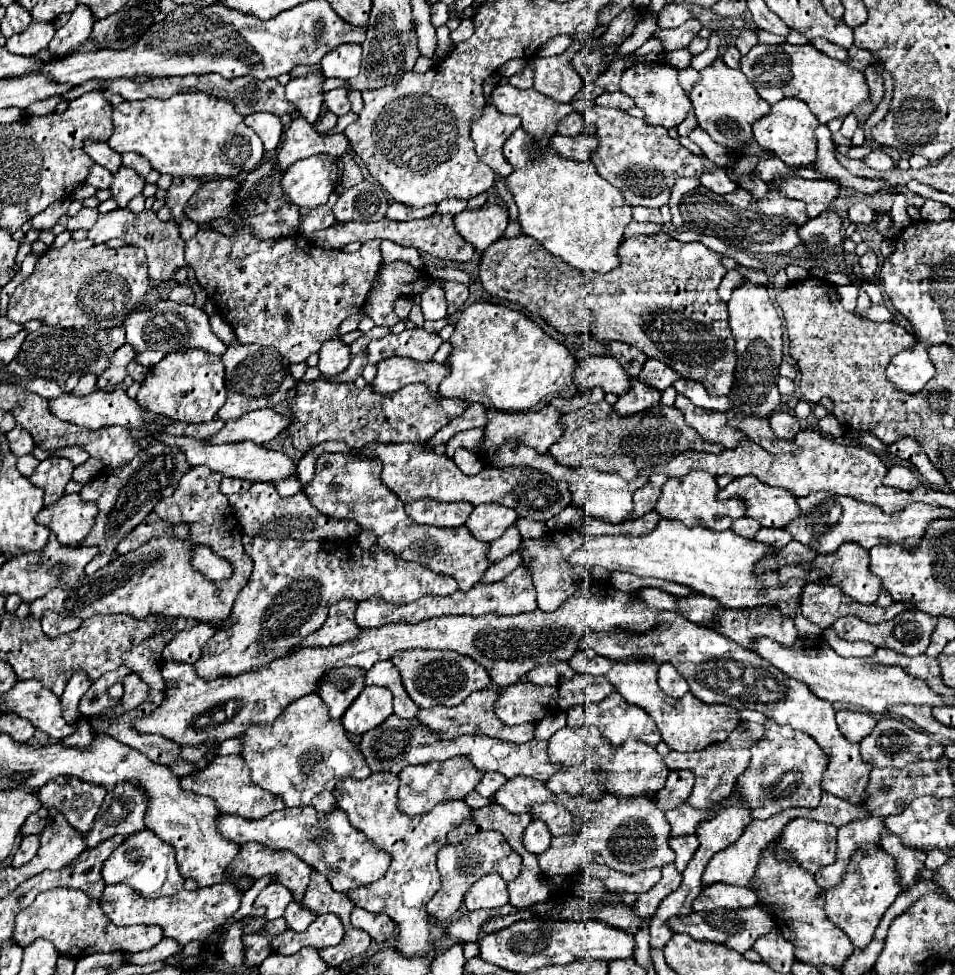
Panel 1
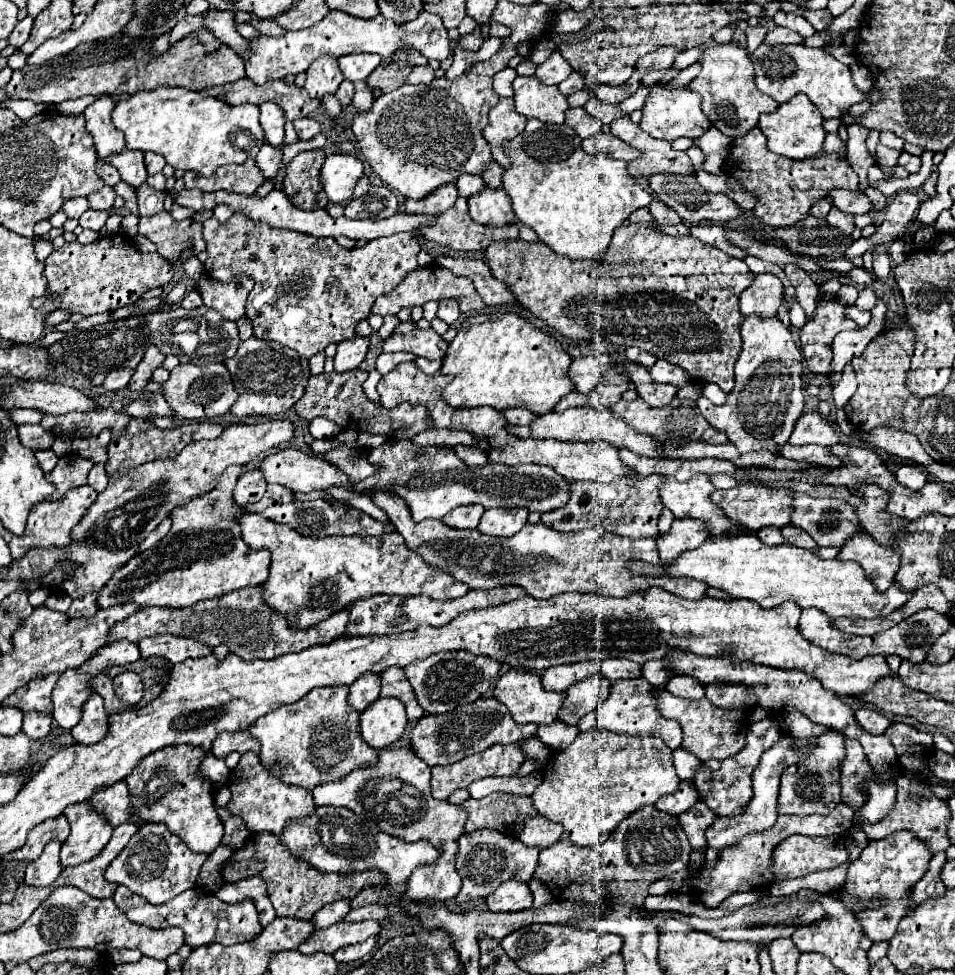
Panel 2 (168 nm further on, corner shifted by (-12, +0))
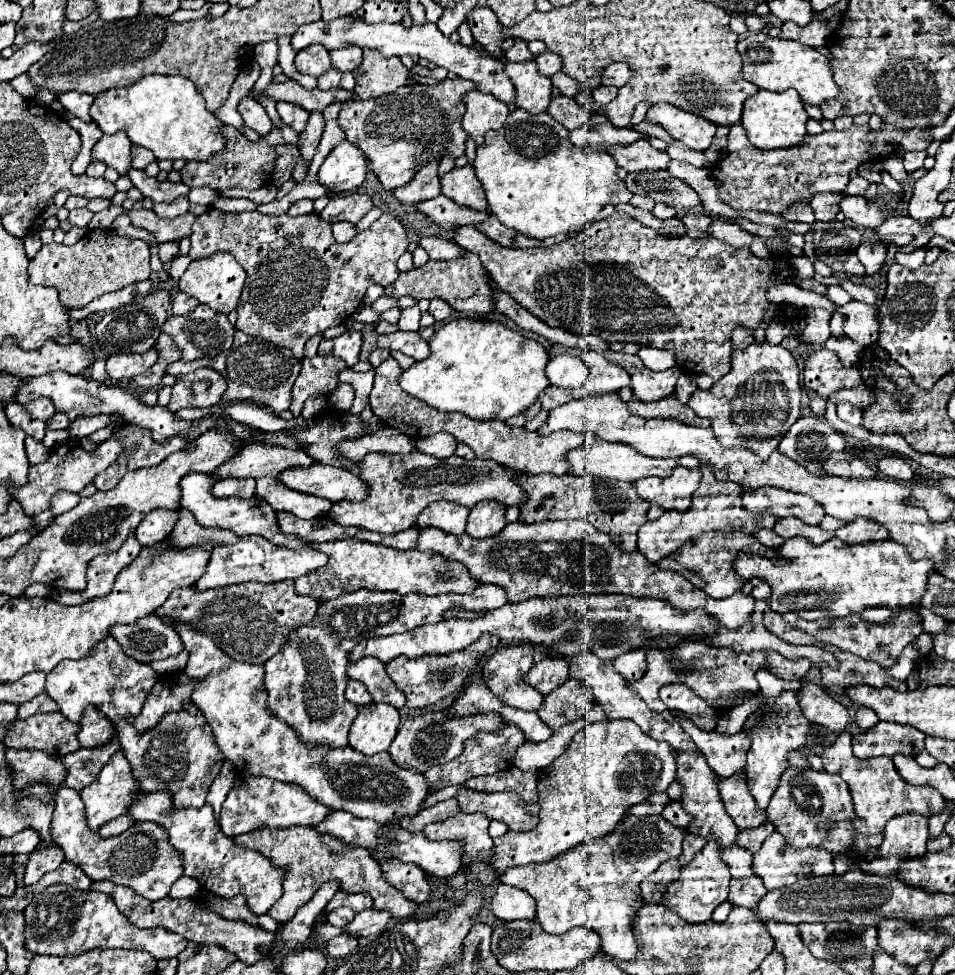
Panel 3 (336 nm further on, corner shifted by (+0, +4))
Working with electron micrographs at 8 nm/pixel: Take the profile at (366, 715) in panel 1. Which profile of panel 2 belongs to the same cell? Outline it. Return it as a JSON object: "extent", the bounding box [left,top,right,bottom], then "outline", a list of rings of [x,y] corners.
{"extent":[361,698,407,748],"outline":[[[377,698],[361,712],[361,738],[371,748],[385,748],[401,738],[407,728],[405,708],[399,698]]]}

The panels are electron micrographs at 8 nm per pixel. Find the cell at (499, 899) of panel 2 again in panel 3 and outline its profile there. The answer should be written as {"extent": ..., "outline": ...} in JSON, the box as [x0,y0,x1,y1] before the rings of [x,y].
{"extent":[491,884,535,922],"outline":[[[499,884],[497,892],[491,898],[491,910],[497,918],[511,922],[511,920],[535,920],[535,900],[513,886]]]}

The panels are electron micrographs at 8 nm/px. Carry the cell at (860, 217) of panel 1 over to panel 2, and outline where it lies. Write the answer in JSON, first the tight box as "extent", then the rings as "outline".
{"extent":[865,186,887,210],"outline":[[[869,186],[869,188],[865,190],[865,194],[869,196],[869,200],[871,200],[871,204],[873,204],[875,210],[883,210],[883,208],[887,206],[887,198],[885,198],[879,190],[875,190],[875,188]]]}

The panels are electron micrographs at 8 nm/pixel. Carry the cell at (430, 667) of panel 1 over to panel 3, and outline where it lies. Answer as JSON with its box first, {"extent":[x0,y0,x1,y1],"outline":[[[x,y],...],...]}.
{"extent":[387,634,499,708],"outline":[[[483,634],[475,644],[467,646],[465,650],[453,652],[453,654],[425,654],[421,658],[407,658],[407,656],[397,656],[387,664],[387,674],[395,682],[395,686],[405,694],[407,706],[409,708],[423,708],[439,702],[441,698],[459,692],[465,688],[469,674],[477,668],[479,660],[483,654],[489,654],[499,646],[499,636],[493,634]]]}

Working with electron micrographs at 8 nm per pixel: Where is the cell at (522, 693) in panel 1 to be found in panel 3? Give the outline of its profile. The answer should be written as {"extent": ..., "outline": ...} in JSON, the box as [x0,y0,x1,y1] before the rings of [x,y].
{"extent":[483,644,543,710],"outline":[[[515,644],[515,646],[503,646],[503,648],[497,648],[485,662],[483,666],[483,680],[487,684],[487,688],[491,692],[495,692],[497,696],[501,696],[501,700],[509,706],[515,706],[515,708],[523,708],[523,710],[539,710],[539,706],[543,704],[543,696],[527,686],[523,682],[523,676],[529,672],[529,668],[533,666],[533,648],[531,644]]]}

